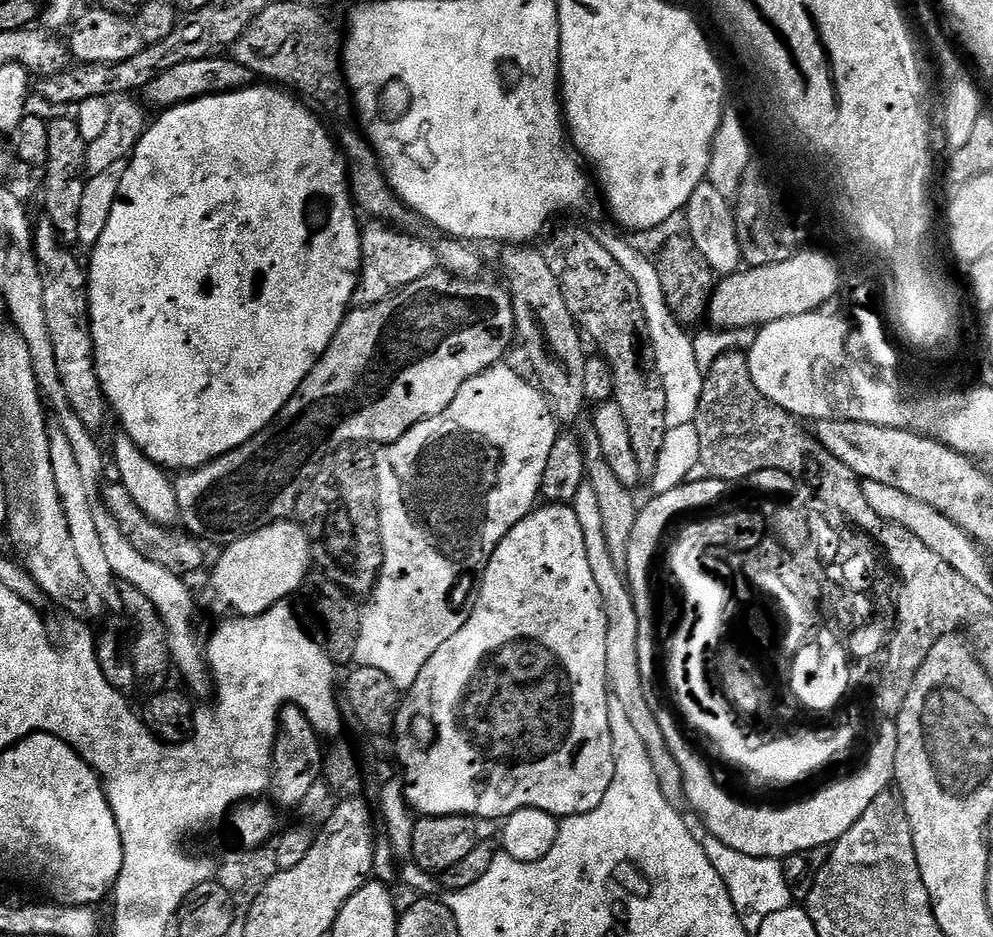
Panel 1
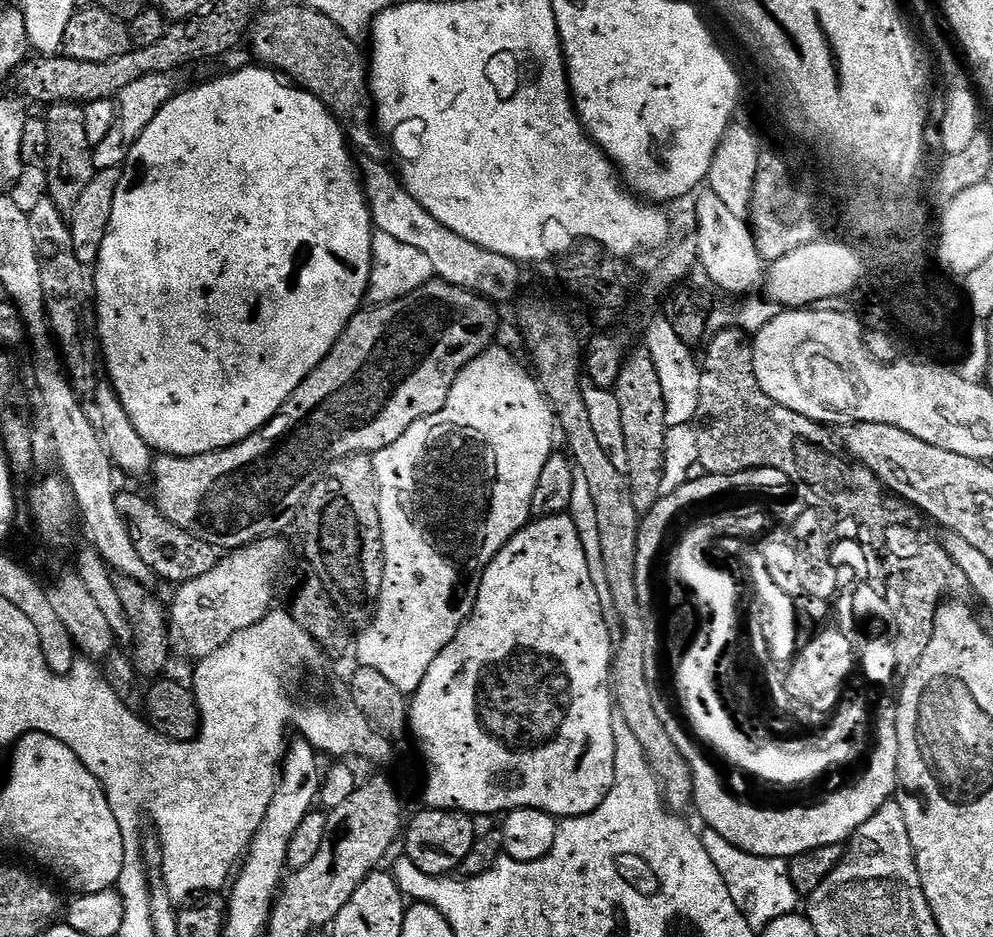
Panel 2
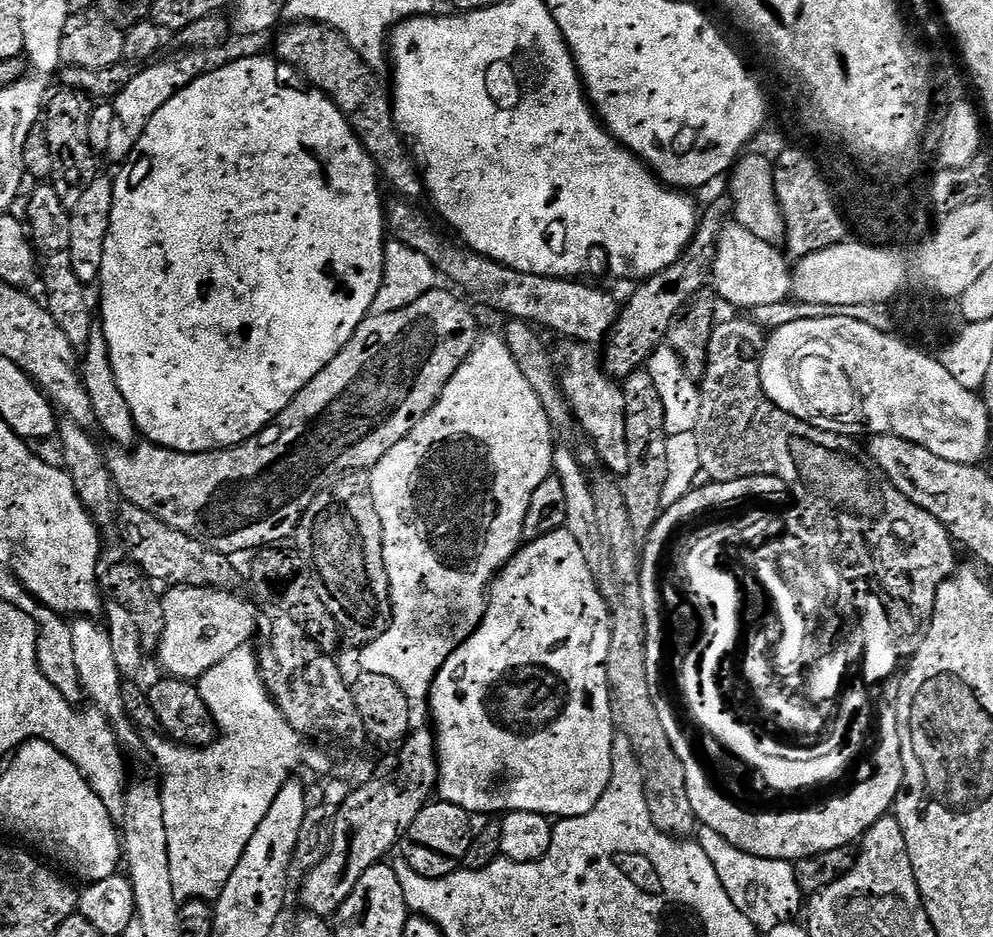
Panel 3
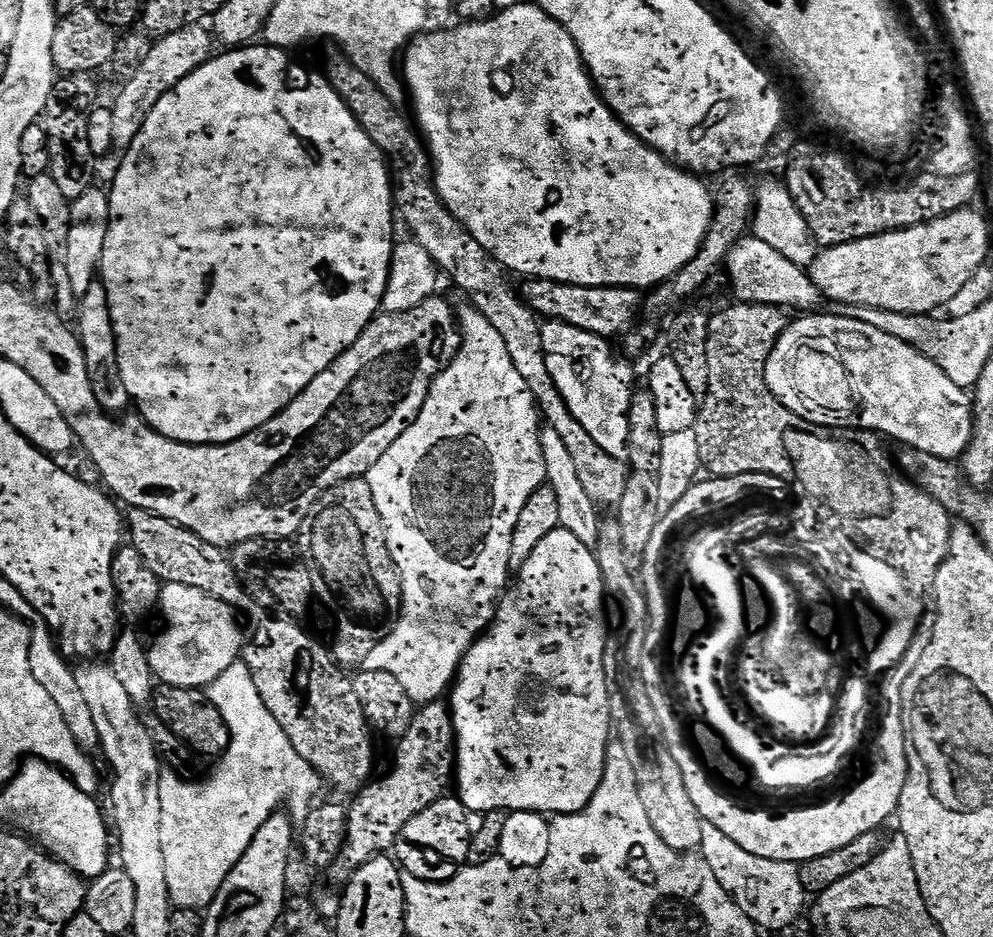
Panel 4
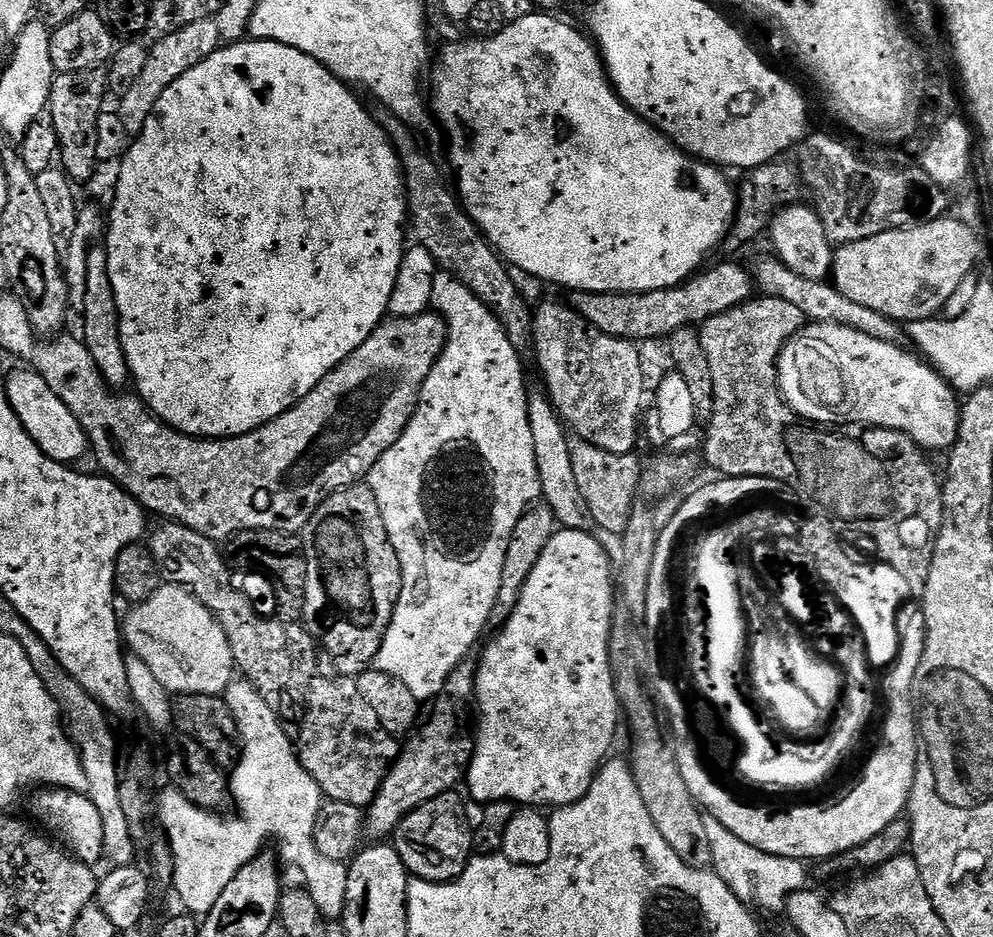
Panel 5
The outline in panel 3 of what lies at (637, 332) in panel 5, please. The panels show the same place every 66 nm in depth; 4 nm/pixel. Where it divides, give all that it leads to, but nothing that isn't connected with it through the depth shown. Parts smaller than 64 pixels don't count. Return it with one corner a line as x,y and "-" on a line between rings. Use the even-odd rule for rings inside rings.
389,199
386,204
387,231
395,239
410,246
410,250
426,254
437,273
441,277
449,276
457,284
457,289
465,288
473,301
476,299
478,303
496,312
505,312
505,317
513,320
523,320
541,329
549,328
560,336
569,336
569,341
593,346
599,345
614,326
622,304
610,293
600,288
591,288
588,284
580,284
584,282
576,278
526,274
522,270
499,264
497,260
480,256
467,246
447,244
443,234
436,232
435,226
428,221
427,214
416,207
420,206
411,200

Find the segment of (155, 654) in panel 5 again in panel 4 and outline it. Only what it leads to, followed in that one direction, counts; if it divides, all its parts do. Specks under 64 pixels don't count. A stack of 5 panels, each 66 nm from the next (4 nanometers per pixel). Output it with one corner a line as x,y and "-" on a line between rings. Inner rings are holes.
164,584
160,590
158,616
164,619
164,629
156,641
151,641
148,657
161,685
207,689
241,659
246,636
244,640
240,633
237,613
218,598
185,584

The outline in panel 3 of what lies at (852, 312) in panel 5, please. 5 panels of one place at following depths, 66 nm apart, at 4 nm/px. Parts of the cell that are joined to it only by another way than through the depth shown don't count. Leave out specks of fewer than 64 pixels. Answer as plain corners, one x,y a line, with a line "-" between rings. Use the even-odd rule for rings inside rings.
728,223
721,227
716,238
716,257
711,274
714,284
716,280
715,295
721,301
724,299
736,308
747,310
787,301
793,295
789,257
781,249
780,253
776,244
768,244
762,238
750,234
750,230
741,224

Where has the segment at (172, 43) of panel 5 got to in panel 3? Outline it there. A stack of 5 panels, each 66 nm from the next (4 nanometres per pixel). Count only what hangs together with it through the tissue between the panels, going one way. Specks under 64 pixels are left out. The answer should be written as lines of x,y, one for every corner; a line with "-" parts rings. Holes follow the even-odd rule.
176,50
173,56
157,59
147,66
141,67
132,77
132,81
111,101
114,110
114,127
110,130
110,143
106,145
107,159
123,162
128,159
128,155
138,146
138,138
150,126
150,118
178,94
190,82
197,80
199,76
204,76
210,71
208,64
209,53
207,51

